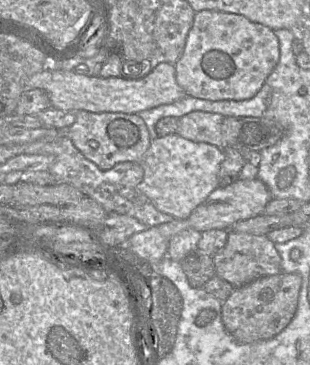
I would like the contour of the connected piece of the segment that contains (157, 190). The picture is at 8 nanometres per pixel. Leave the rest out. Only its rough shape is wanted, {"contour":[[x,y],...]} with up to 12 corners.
{"contour":[[151,140],[139,190],[186,219],[221,185],[223,150]]}

